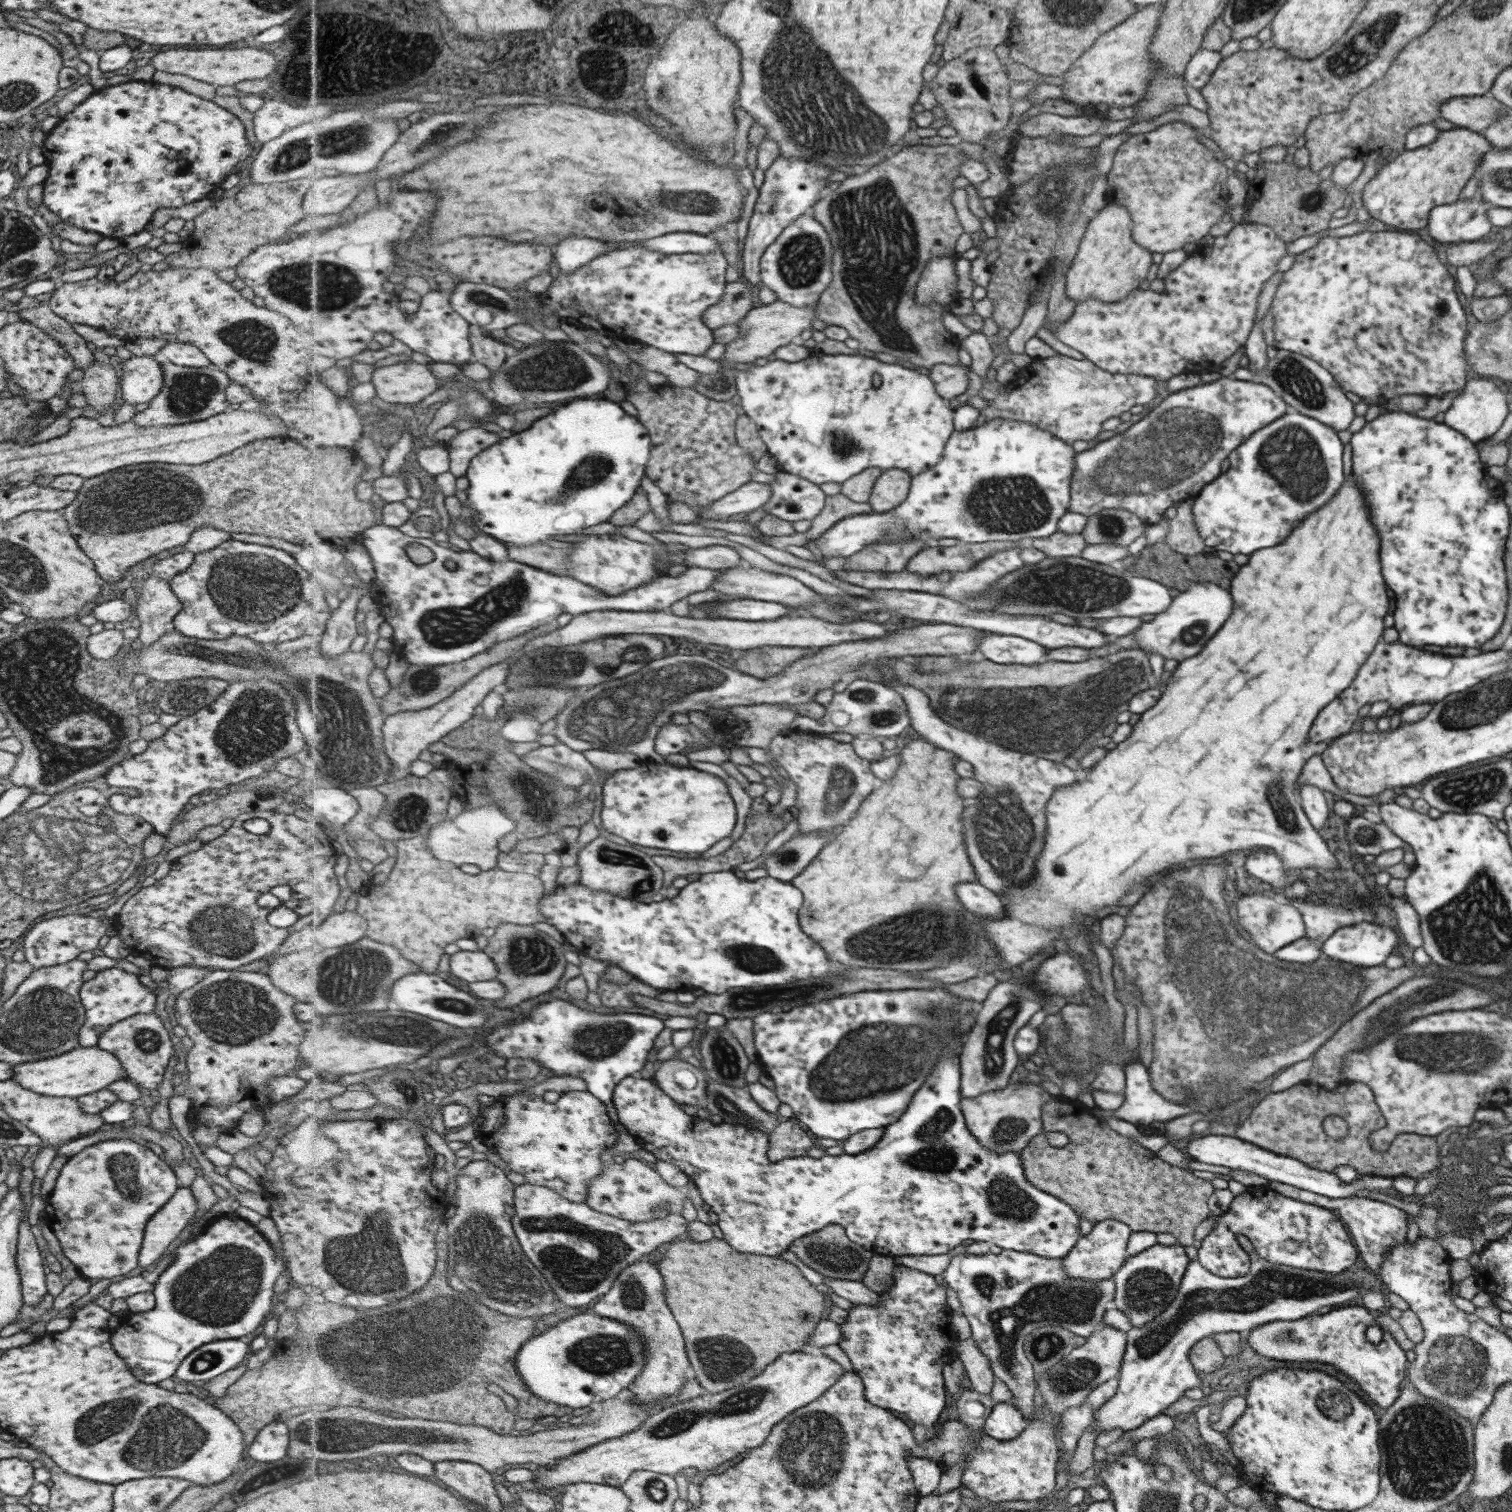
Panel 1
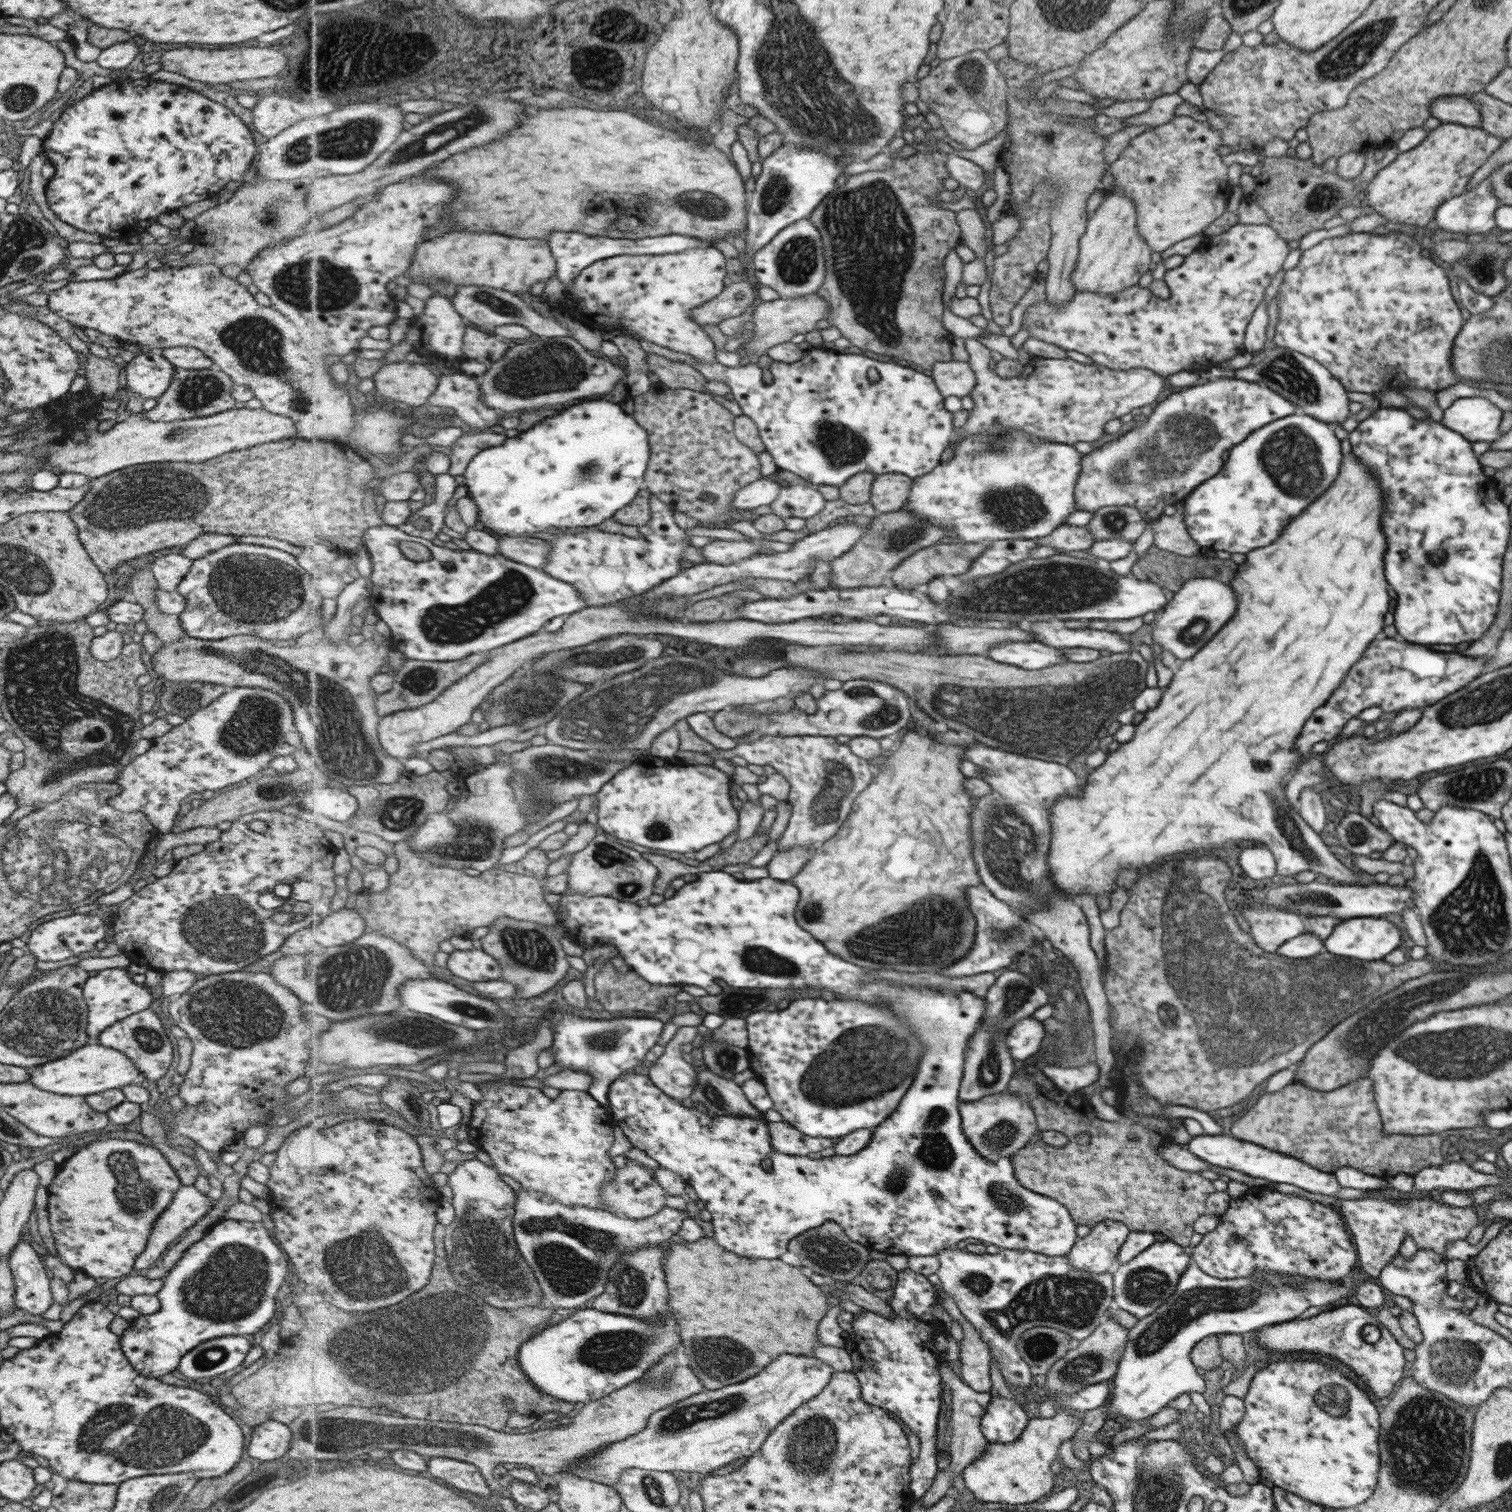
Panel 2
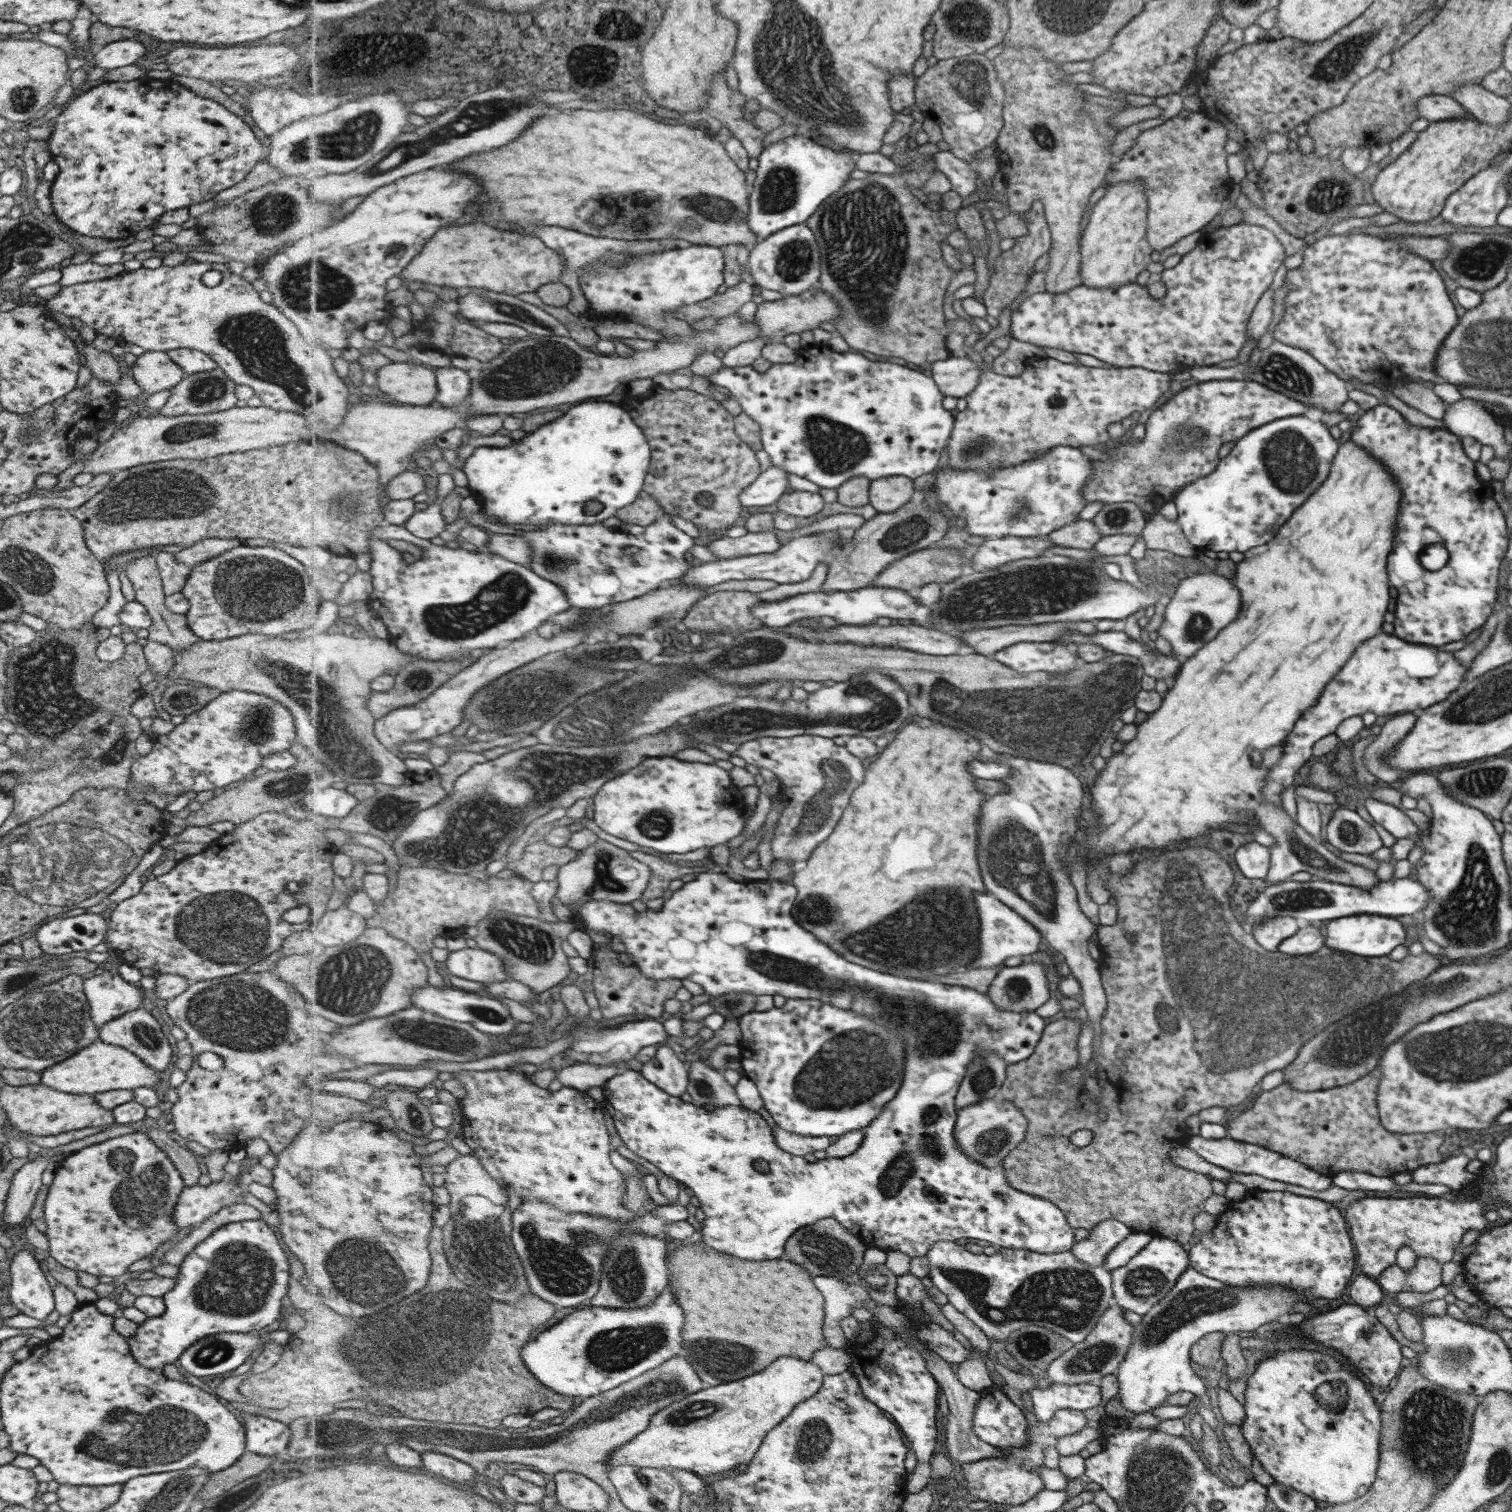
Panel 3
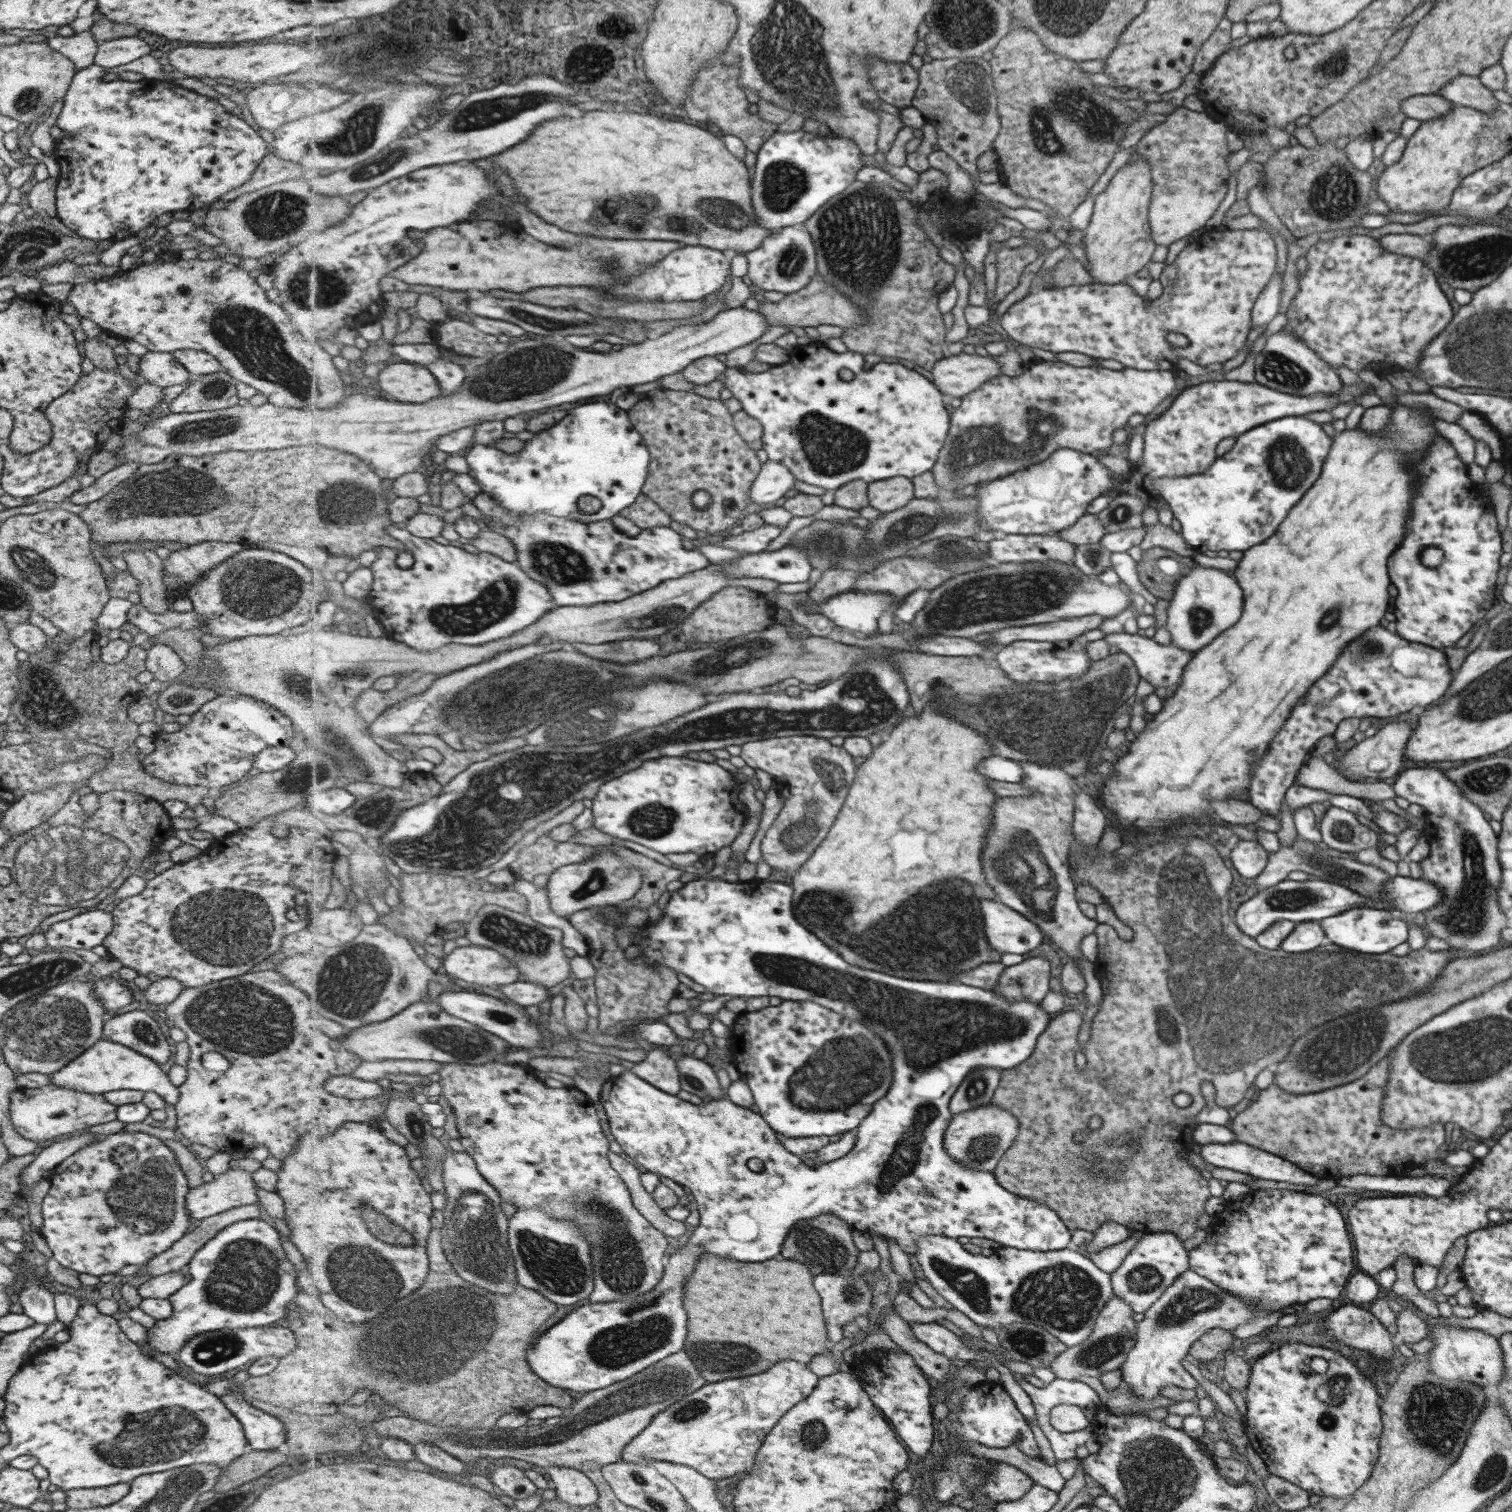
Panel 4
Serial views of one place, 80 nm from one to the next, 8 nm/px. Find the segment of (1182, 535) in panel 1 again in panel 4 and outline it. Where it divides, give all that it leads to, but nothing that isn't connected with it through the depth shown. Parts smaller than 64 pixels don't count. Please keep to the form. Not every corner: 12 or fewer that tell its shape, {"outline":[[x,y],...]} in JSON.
{"outline":[[1146,526],[1139,545],[1144,552],[1165,549],[1180,557],[1193,557],[1196,549],[1172,527]]}

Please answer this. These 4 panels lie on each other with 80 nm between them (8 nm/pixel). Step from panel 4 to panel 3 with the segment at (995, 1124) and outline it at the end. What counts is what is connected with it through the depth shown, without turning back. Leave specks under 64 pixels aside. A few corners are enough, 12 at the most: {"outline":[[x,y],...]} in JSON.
{"outline":[[996,1096],[959,1110],[960,1148],[994,1168],[1029,1120]]}

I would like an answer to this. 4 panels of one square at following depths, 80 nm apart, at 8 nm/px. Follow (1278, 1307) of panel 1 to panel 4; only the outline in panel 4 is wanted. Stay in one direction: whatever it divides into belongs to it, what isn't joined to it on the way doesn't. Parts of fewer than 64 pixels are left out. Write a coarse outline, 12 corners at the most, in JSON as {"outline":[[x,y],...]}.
{"outline":[[1193,1270],[1143,1313],[1121,1378],[1133,1394],[1196,1388],[1205,1332],[1261,1311]]}

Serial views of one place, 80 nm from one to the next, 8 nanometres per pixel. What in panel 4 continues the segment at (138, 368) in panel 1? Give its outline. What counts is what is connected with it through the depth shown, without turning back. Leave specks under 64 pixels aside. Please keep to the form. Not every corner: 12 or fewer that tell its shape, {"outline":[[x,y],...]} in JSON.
{"outline":[[170,352],[141,356],[144,382],[160,388],[184,384],[190,372]]}

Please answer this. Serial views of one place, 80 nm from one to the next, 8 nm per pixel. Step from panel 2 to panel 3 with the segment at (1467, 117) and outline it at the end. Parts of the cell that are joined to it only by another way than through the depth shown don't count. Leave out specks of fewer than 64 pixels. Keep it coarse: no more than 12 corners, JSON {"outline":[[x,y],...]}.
{"outline":[[1422,95],[1418,114],[1429,122],[1469,112],[1450,95]]}

